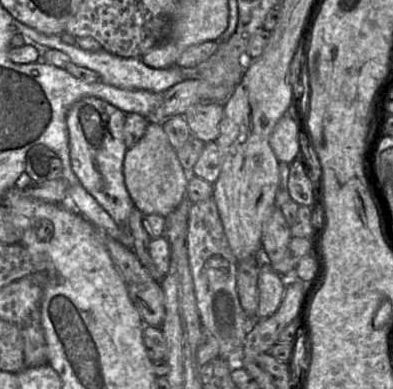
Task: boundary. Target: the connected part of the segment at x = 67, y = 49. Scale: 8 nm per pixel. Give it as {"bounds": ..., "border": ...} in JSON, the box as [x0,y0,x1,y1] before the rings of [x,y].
{"bounds":[29,32,182,93],"border":[[[41,32],[29,33],[34,38],[36,43],[46,46],[49,49],[57,49],[67,54],[71,59],[71,62],[89,68],[97,72],[101,76],[103,83],[113,85],[119,88],[125,89],[142,89],[155,93],[164,93],[175,84],[182,82],[182,67],[172,66],[163,69],[152,68],[146,65],[139,57],[124,58],[111,54],[104,49],[91,52],[79,48],[76,45],[68,45],[63,40],[60,41],[60,36],[56,37],[43,34]]]}

